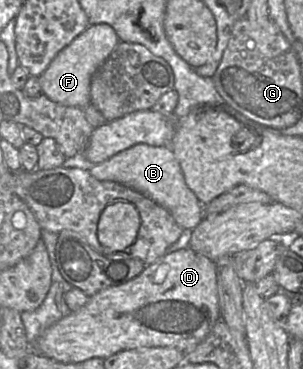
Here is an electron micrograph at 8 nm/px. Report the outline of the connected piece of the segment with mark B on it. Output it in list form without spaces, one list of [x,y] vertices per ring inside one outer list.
[[[137,144],[93,166],[89,171],[100,181],[114,181],[146,195],[166,208],[182,229],[193,230],[204,217],[204,206],[187,186],[170,146]]]

